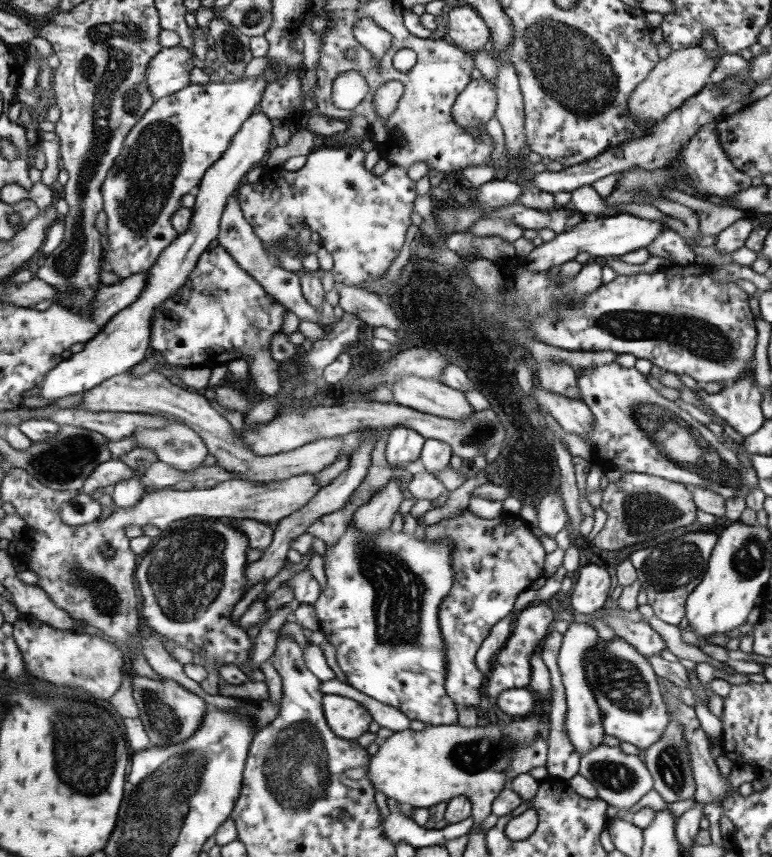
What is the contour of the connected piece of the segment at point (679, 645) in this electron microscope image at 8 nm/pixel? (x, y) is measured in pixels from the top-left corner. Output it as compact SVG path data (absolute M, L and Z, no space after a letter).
M655 614L647 620L647 624L649 624L649 628L651 628L653 632L657 632L657 634L665 640L667 650L669 650L671 654L675 654L677 658L691 660L691 662L695 662L695 664L711 664L711 666L719 668L719 670L725 672L725 674L737 674L737 672L733 672L731 668L725 668L723 662L713 660L709 654L703 654L703 652L699 650L699 646L687 646L685 642L681 642L681 636L679 636L677 626L659 620Z

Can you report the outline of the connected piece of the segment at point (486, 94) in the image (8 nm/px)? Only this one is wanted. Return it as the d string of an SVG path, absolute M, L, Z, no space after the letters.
M485 78L473 80L469 88L457 98L453 116L457 124L477 130L479 126L485 126L493 116L497 116L499 108L499 92L495 86L491 86Z

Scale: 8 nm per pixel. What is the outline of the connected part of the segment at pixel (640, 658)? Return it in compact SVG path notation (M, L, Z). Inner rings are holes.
M599 638L599 642L585 652L583 668L587 686L593 692L601 714L603 732L607 736L617 738L621 744L627 742L637 750L645 750L661 738L669 716L661 698L659 680L653 674L647 656L637 652L633 644L627 644L621 638L613 638L611 642L603 642Z

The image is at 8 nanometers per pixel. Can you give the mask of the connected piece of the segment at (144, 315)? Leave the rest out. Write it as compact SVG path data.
M265 112L255 114L241 128L241 132L235 136L235 140L233 140L231 148L225 152L225 156L213 168L209 168L209 172L205 174L205 180L201 182L201 186L195 192L197 200L193 206L191 228L185 234L181 234L169 248L165 248L165 252L159 256L157 264L149 270L149 274L151 274L149 286L141 294L141 298L135 304L131 304L129 308L121 310L105 326L105 330L101 334L97 334L85 346L83 352L73 354L71 358L63 360L57 368L53 368L49 378L41 386L37 386L41 390L41 398L55 402L57 398L65 398L65 396L71 396L77 392L85 394L85 392L101 386L109 378L115 378L119 374L133 370L133 366L141 364L147 358L147 352L151 350L151 326L153 326L155 310L159 306L163 306L165 302L169 302L181 288L185 288L185 284L189 282L191 274L195 272L201 256L209 250L213 240L219 240L221 222L223 222L229 198L237 196L239 188L245 184L247 172L253 170L255 166L261 166L261 160L271 150L271 140L273 140L271 118Z

